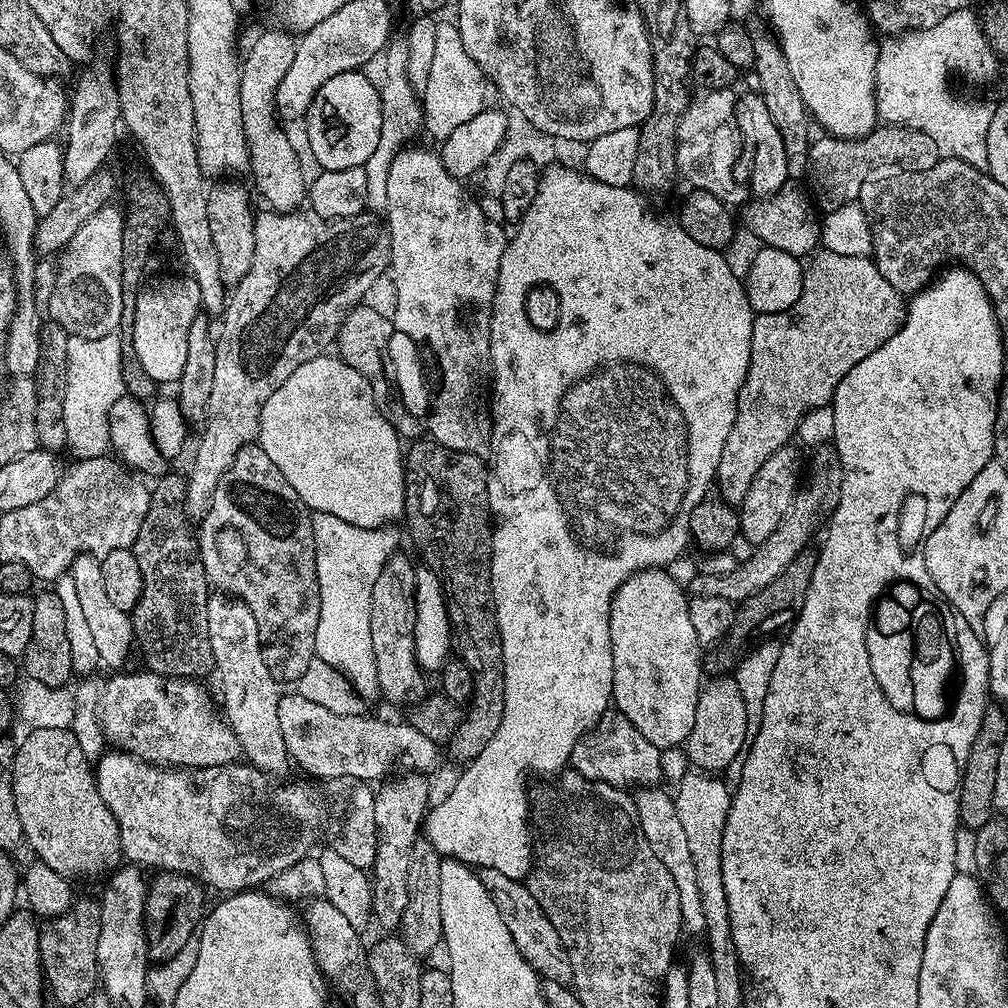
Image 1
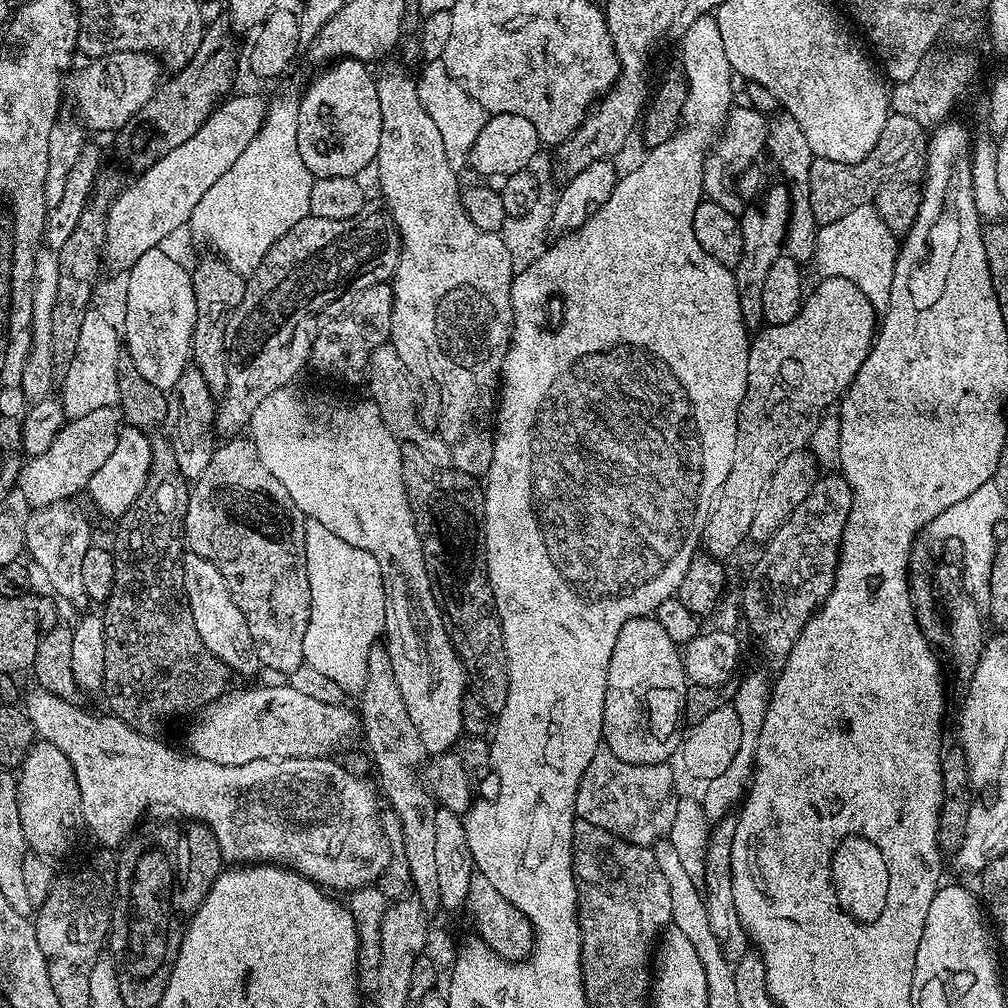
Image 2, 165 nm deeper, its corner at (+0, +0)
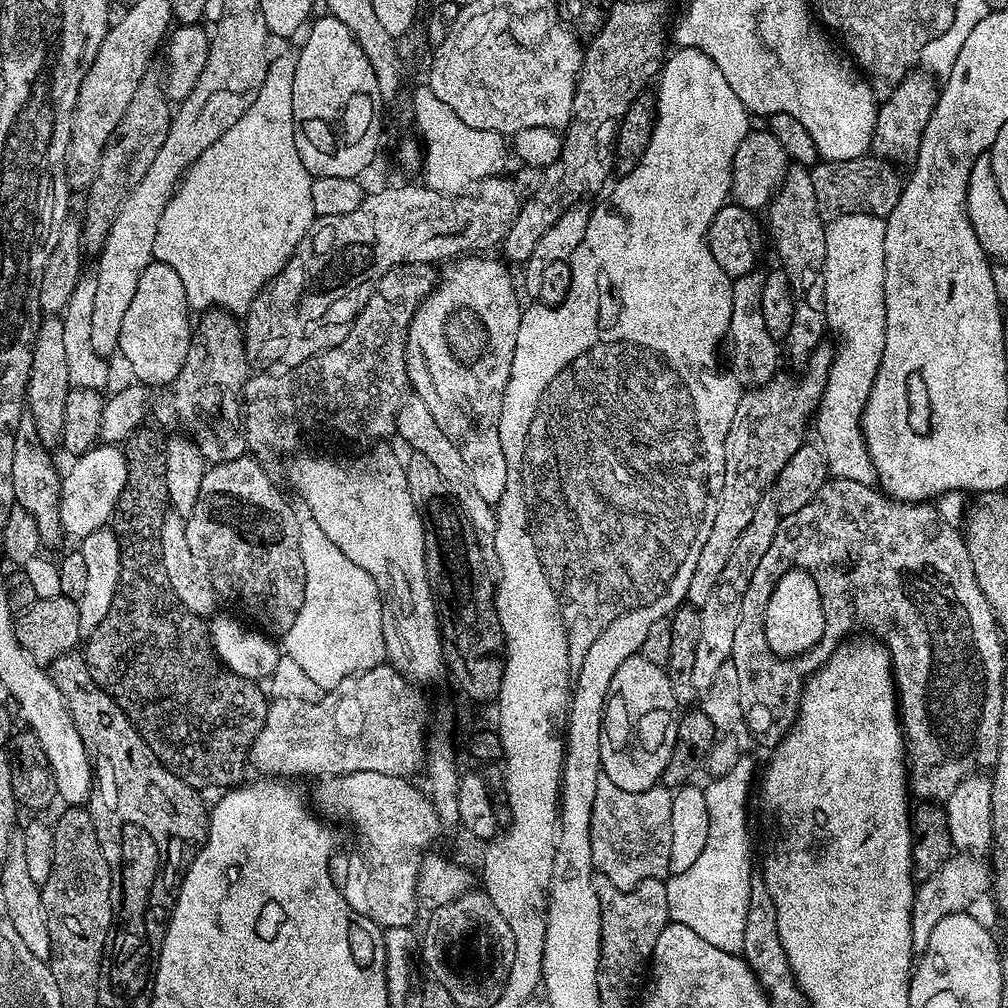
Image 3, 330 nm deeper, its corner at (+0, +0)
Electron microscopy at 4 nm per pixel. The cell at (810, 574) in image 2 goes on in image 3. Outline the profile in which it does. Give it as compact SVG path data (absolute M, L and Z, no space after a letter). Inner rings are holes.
M835 478L825 480L822 490L818 490L818 494L814 494L814 498L810 498L810 502L806 502L806 506L802 506L802 510L787 513L781 519L778 530L774 534L774 542L770 542L770 550L766 550L762 562L758 562L758 570L754 570L754 578L750 578L750 586L746 586L746 594L742 597L742 611L738 614L738 627L734 629L734 646L730 663L734 666L734 670L738 670L738 694L744 715L743 727L745 729L748 727L749 734L758 743L765 744L768 750L775 749L776 745L784 739L784 735L792 729L792 725L796 723L796 713L800 710L800 696L804 692L804 681L800 676L796 676L796 672L804 672L804 668L780 668L780 664L776 664L776 660L772 660L772 656L768 656L768 648L764 648L765 636L760 636L764 624L763 615L767 613L764 596L768 596L768 588L773 588L772 576L776 576L776 572L780 572L780 568L788 568L788 564L804 564L804 568L812 568L812 572L816 572L816 584L820 584L820 592L824 592L824 612L828 612L828 636L832 636L832 640L840 644L845 638L859 633L856 632L859 628L869 628L873 632L869 633L887 648L889 656L892 657L892 678L896 682L898 711L906 745L908 782L911 795L915 799L917 796L920 800L947 801L948 796L954 794L954 790L965 778L971 777L977 770L988 770L995 765L1000 749L1002 698L1006 694L1006 688L1004 688L1004 644L1006 644L1006 640L1000 635L1000 626L996 623L996 616L992 613L990 602L986 602L986 598L978 586L978 578L974 578L974 566L970 562L970 554L964 545L961 529L955 524L947 524L931 503L905 504L889 498L883 491L877 490L871 484ZM867 596L873 596L872 608L868 608L867 602L864 601Z

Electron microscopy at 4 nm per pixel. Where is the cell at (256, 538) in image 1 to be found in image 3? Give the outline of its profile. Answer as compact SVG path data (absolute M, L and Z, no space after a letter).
M245 454L233 460L224 460L221 464L212 464L205 471L202 478L202 490L198 490L198 503L186 518L186 543L190 545L190 550L194 550L199 560L206 562L207 570L212 575L212 585L216 587L216 595L221 601L229 600L230 603L237 604L245 612L243 615L259 631L272 638L282 638L288 633L290 626L294 626L294 618L298 618L298 610L302 610L302 602L306 594L306 566L302 566L302 546L298 546L301 517L296 516L295 510L288 505L287 498L276 489L276 484L268 477L267 470L258 461L251 460L250 456Z

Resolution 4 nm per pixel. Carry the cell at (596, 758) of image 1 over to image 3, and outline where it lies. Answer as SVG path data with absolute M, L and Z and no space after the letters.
M603 775L596 780L590 818L592 863L595 871L618 886L620 892L628 892L642 882L669 875L671 805L672 792L663 786L631 792L618 790L618 786Z

